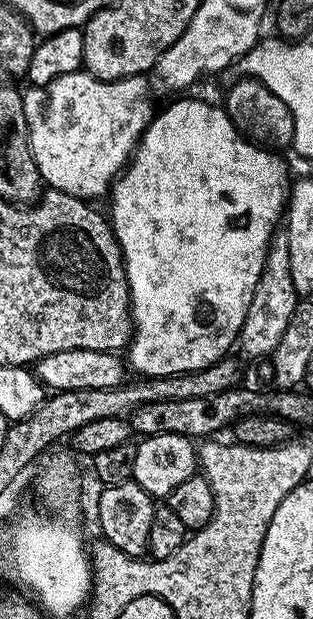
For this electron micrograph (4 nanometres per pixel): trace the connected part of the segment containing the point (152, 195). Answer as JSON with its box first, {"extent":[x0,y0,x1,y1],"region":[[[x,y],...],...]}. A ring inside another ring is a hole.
{"extent":[110,101,290,378],"region":[[[176,101],[169,109],[155,114],[148,129],[140,137],[136,152],[128,162],[123,173],[112,183],[110,202],[110,224],[120,244],[124,256],[124,266],[128,276],[128,295],[132,311],[132,340],[126,349],[126,361],[129,366],[137,369],[141,378],[173,377],[175,373],[193,373],[213,365],[229,356],[228,349],[237,344],[240,328],[246,319],[246,311],[250,311],[250,299],[254,299],[254,287],[258,287],[258,275],[262,275],[262,267],[266,259],[268,244],[272,234],[277,232],[279,223],[286,213],[290,180],[288,181],[288,165],[283,156],[273,150],[252,144],[246,137],[240,136],[228,112],[219,104],[211,105],[208,101]]]}

